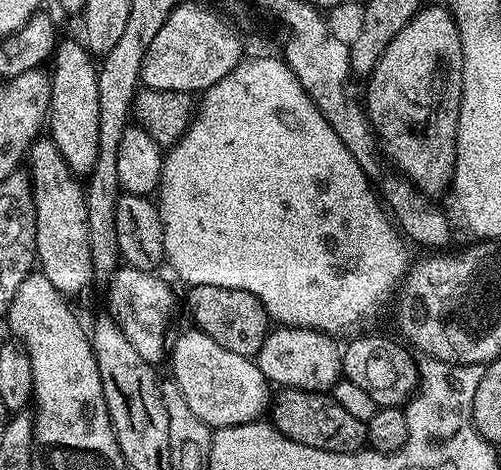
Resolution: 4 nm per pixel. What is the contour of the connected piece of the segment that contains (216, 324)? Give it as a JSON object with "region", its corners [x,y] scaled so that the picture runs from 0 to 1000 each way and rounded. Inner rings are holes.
{"region":[[[387,609],[375,621],[381,623],[373,630],[373,647],[395,704],[417,711],[433,736],[449,736],[449,745],[465,745],[465,753],[515,760],[537,704],[537,674],[511,630],[497,626],[497,617],[465,617],[449,609]]]}

